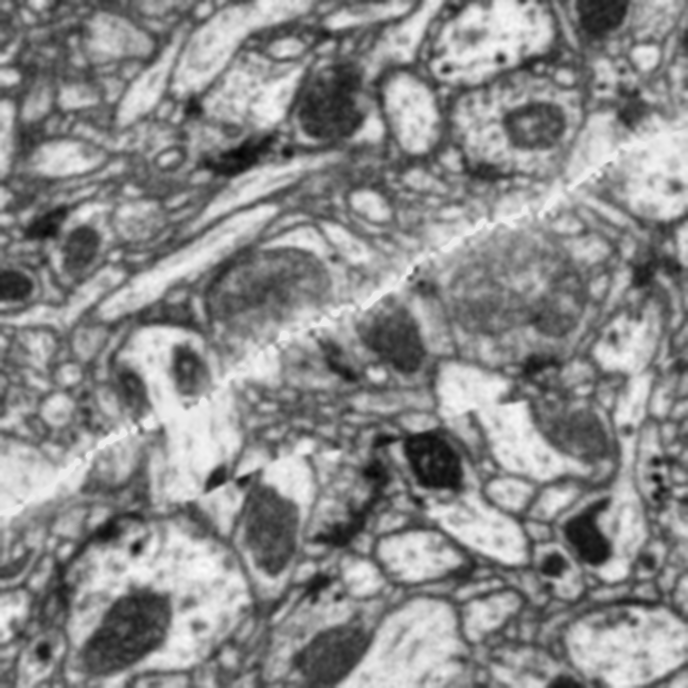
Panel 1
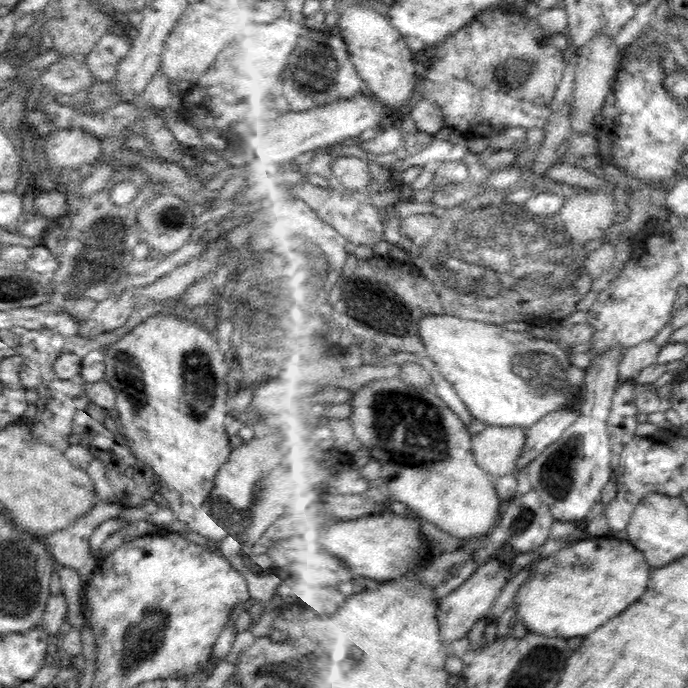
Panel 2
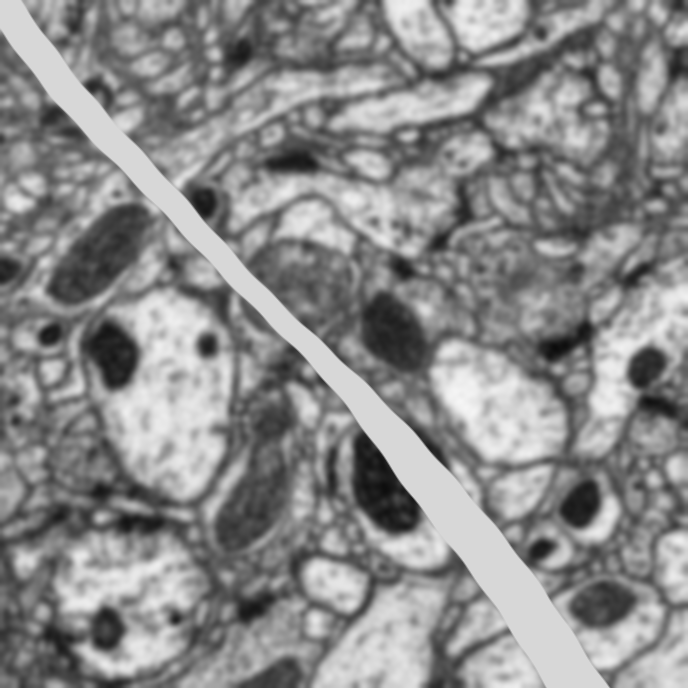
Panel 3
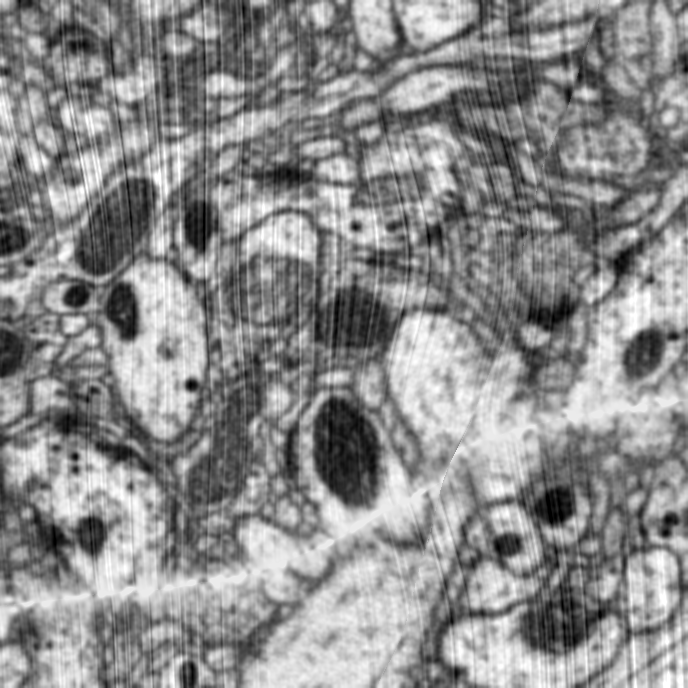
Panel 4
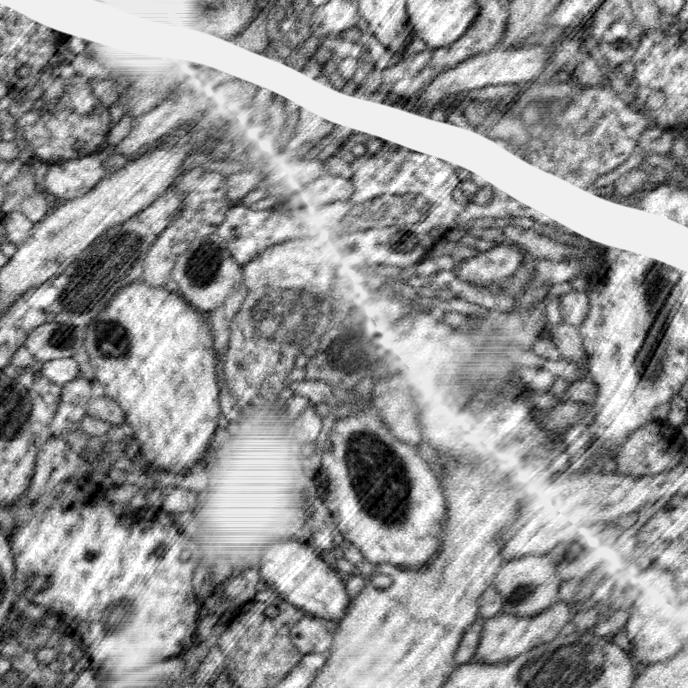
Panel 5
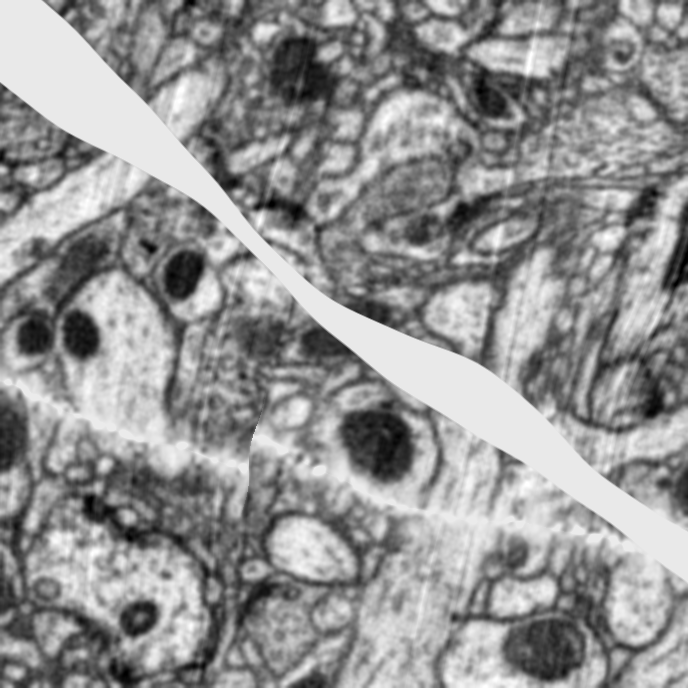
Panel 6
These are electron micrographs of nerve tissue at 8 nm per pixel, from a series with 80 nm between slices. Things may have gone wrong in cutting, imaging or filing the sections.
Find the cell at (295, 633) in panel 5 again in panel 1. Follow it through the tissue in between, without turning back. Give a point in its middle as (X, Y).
(361, 576)

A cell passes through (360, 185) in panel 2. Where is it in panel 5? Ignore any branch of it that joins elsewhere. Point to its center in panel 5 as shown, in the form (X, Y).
(327, 189)

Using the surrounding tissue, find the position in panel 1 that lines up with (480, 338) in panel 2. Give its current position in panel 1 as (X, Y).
(480, 381)

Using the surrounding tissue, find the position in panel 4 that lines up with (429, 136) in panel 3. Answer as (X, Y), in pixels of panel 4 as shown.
(395, 135)

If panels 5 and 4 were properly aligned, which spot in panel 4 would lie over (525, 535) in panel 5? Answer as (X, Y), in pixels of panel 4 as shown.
(502, 474)

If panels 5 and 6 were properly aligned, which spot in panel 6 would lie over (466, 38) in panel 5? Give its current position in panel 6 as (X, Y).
(478, 19)

